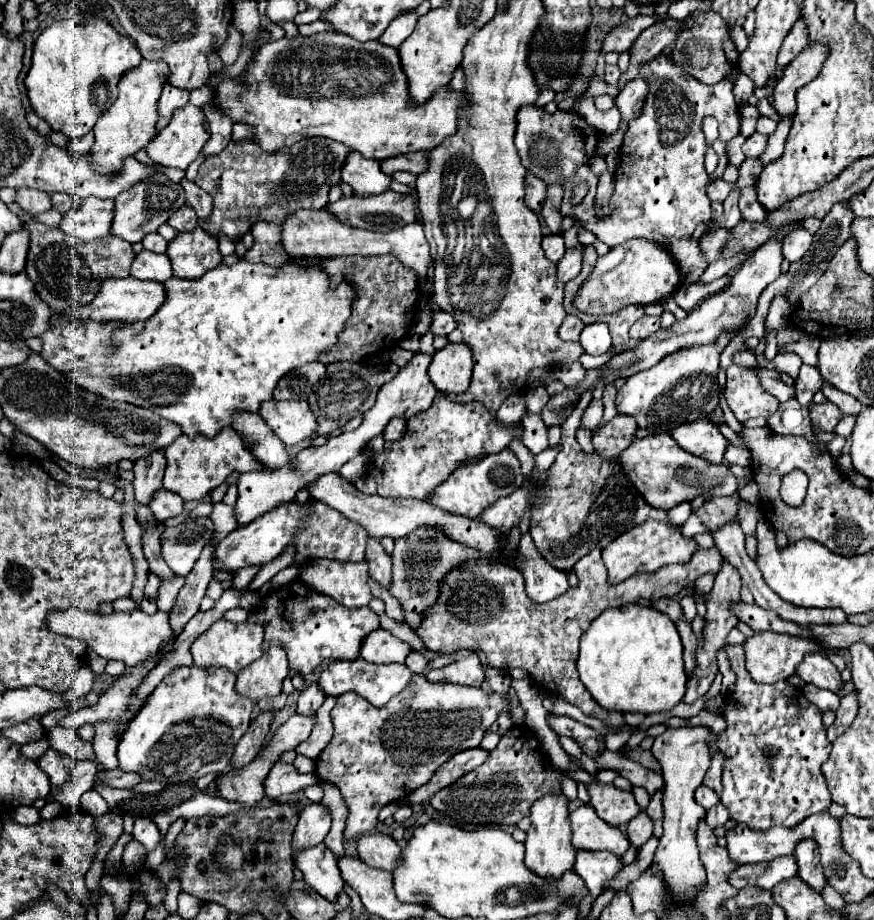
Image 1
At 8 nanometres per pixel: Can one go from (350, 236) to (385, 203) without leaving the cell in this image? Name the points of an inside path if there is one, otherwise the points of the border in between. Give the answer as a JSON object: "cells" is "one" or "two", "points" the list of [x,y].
{"cells":"two","points":[[326,207],[343,223],[348,223],[361,229],[368,229],[369,231],[394,231],[417,221]]}

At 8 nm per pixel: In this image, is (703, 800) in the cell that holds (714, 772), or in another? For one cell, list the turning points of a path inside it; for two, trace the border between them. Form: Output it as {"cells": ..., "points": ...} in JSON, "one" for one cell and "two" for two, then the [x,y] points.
{"cells":"two","points":[[703,784],[705,784],[708,788],[713,789],[713,791],[718,796],[720,796]]}

